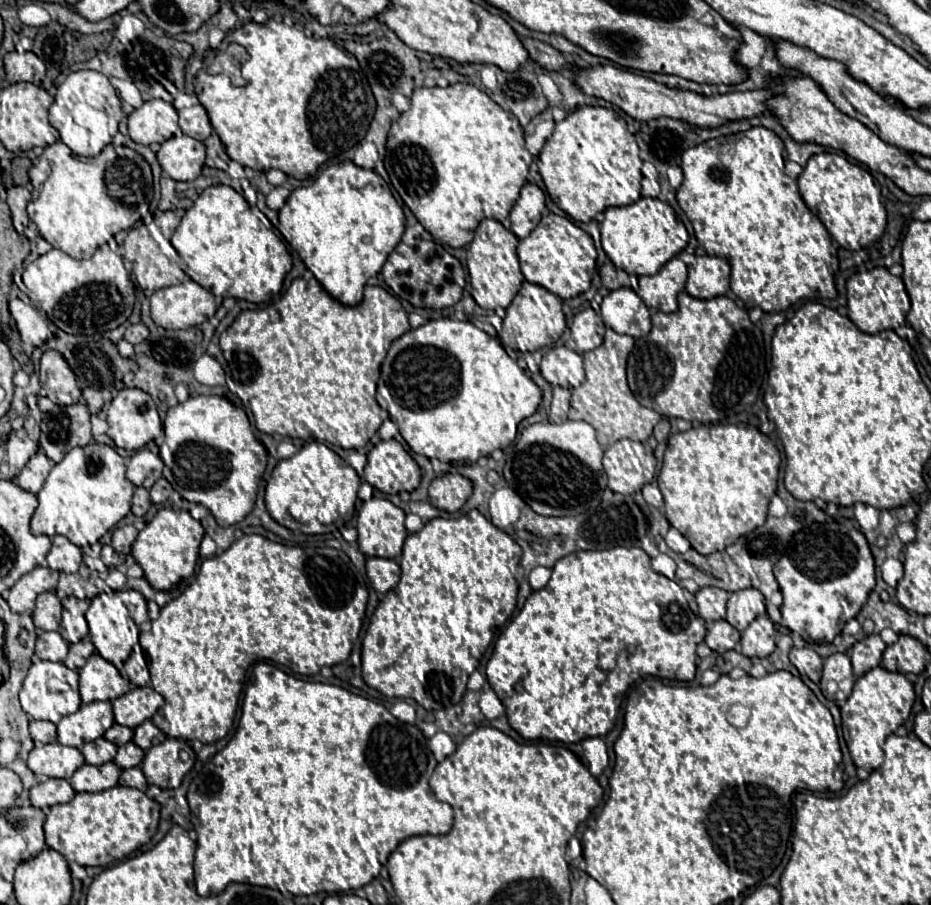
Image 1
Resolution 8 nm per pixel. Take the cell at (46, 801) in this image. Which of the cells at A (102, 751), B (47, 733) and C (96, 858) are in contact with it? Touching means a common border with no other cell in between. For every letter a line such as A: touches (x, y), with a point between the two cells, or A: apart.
A: apart
B: apart
C: touches (62, 803)

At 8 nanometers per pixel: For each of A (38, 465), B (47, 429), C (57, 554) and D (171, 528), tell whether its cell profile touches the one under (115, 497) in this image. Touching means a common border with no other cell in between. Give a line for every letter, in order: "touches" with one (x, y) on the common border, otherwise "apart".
A: touches (44, 479)
B: touches (73, 448)
C: touches (68, 540)
D: apart

